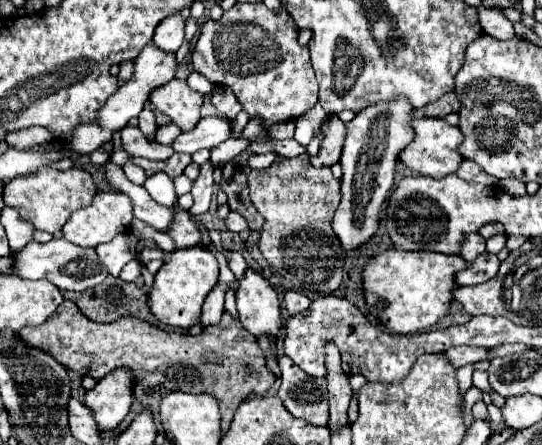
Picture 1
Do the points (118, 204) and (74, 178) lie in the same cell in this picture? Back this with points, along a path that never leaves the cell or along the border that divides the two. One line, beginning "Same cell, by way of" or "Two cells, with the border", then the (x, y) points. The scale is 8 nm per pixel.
Two cells, with the border (62, 230), (68, 219), (72, 216), (72, 213), (75, 210), (90, 206), (91, 202), (95, 199), (95, 194), (98, 194), (99, 191)

